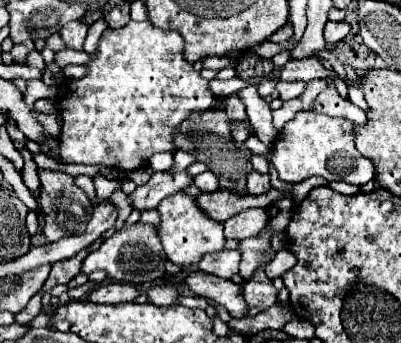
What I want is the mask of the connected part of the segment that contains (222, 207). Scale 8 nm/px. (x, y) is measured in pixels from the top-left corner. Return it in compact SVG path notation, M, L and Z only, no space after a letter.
M271 188L267 194L259 194L259 196L237 194L231 190L215 190L215 192L205 192L205 194L197 196L197 204L213 220L225 222L247 208L267 208L281 198L293 198L293 196L289 192L279 192L275 188Z

